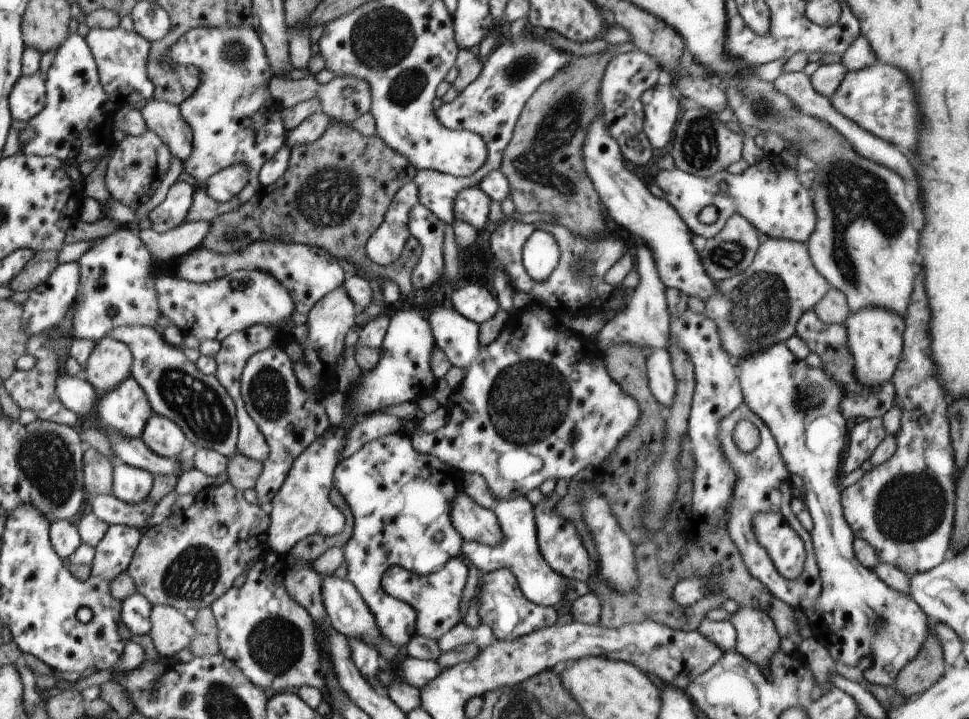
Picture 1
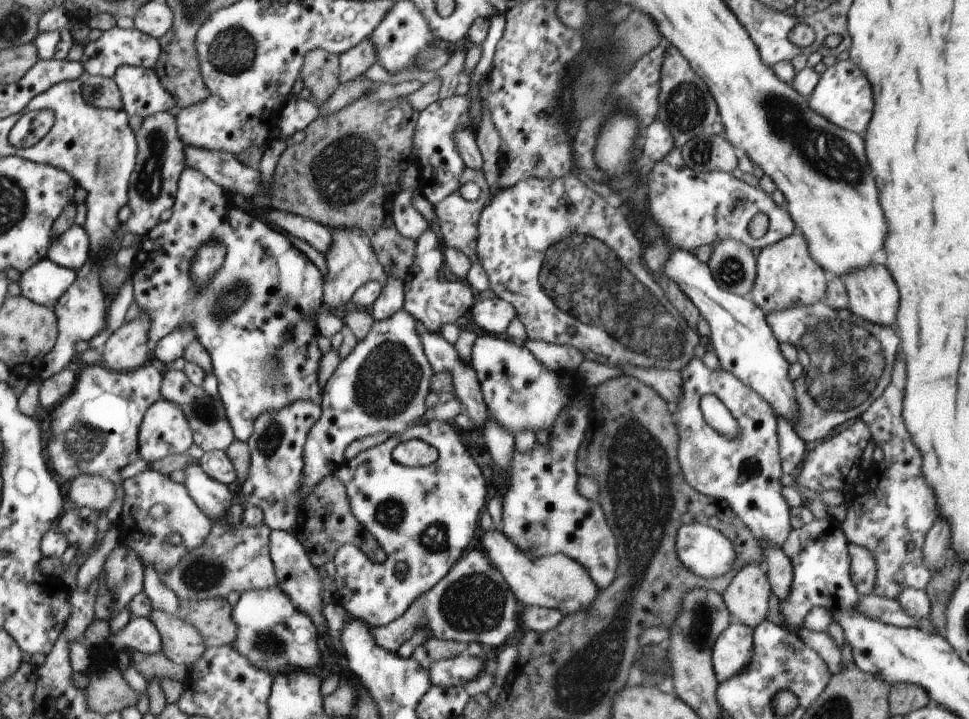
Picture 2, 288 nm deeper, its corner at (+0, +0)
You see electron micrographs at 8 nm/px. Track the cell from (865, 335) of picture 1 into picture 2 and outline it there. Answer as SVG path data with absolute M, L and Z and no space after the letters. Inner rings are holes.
M869 266L867 270L851 272L843 278L853 316L871 322L873 326L893 326L897 312L897 288L883 266Z

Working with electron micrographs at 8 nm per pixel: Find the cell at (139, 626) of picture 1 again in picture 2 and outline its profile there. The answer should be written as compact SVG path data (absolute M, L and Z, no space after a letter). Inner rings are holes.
M129 616L129 622L119 632L111 632L107 638L107 652L119 650L135 650L151 656L161 652L161 636L151 620Z

